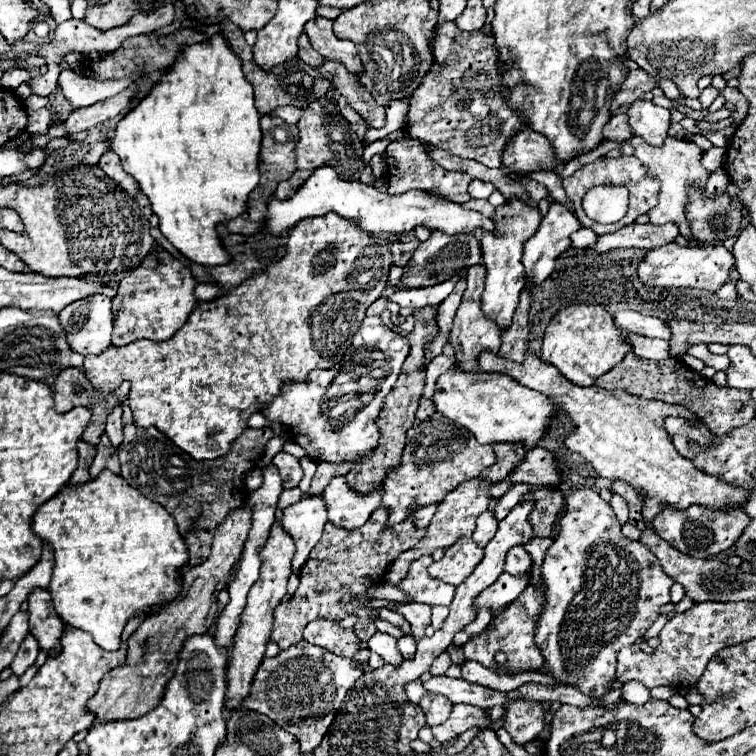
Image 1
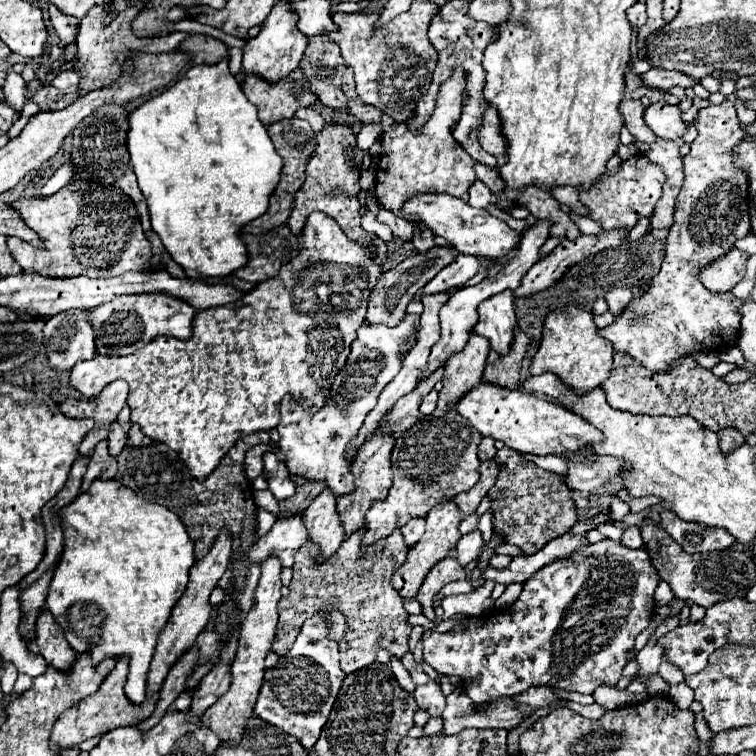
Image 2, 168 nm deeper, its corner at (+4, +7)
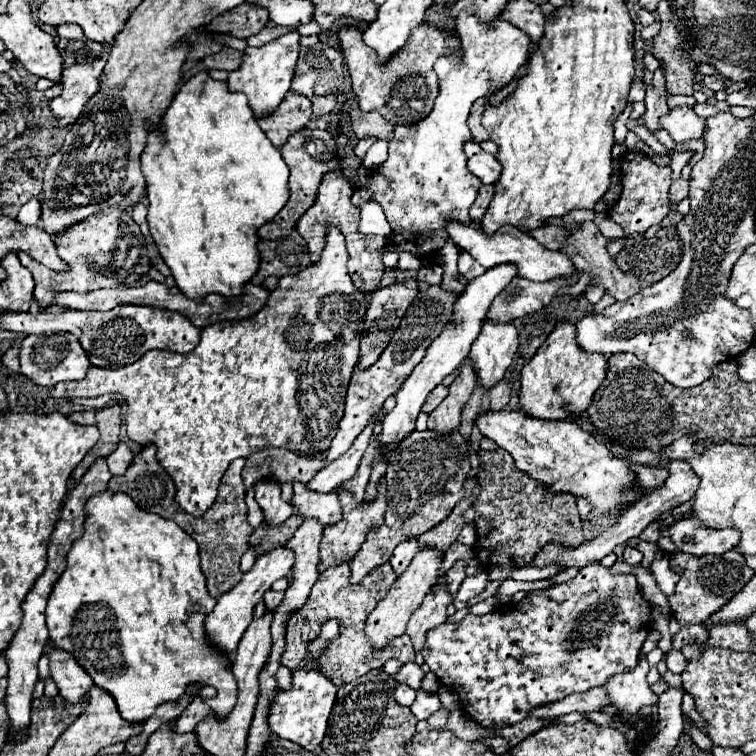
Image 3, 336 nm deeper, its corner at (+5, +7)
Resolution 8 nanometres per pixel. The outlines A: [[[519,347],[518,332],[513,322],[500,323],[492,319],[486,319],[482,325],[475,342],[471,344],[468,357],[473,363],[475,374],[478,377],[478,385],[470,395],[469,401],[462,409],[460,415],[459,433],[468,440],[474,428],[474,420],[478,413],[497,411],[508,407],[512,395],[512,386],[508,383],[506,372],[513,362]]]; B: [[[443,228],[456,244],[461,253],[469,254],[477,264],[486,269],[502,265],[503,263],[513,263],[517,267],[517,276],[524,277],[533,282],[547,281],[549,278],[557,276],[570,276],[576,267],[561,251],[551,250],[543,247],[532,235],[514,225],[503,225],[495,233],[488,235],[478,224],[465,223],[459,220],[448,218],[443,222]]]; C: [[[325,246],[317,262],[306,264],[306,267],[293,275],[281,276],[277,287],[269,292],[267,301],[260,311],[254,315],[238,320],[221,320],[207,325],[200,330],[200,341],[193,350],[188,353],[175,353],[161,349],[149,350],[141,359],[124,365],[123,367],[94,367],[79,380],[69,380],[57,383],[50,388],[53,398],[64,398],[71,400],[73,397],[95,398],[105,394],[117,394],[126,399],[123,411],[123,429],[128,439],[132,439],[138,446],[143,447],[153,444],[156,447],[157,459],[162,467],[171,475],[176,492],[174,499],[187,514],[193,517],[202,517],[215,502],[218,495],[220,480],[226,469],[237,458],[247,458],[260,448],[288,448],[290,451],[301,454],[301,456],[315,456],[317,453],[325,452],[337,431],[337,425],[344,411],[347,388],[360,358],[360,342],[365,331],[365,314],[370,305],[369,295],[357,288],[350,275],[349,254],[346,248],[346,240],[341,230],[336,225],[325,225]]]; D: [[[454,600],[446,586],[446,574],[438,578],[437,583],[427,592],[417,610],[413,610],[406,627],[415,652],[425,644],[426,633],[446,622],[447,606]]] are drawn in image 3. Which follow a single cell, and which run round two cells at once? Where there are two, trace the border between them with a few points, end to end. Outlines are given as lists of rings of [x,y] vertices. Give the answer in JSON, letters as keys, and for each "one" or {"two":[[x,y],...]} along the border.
{"A":{"two":[[505,378],[503,377],[495,384],[487,387],[478,384]]},"B":"one","C":"one","D":"one"}

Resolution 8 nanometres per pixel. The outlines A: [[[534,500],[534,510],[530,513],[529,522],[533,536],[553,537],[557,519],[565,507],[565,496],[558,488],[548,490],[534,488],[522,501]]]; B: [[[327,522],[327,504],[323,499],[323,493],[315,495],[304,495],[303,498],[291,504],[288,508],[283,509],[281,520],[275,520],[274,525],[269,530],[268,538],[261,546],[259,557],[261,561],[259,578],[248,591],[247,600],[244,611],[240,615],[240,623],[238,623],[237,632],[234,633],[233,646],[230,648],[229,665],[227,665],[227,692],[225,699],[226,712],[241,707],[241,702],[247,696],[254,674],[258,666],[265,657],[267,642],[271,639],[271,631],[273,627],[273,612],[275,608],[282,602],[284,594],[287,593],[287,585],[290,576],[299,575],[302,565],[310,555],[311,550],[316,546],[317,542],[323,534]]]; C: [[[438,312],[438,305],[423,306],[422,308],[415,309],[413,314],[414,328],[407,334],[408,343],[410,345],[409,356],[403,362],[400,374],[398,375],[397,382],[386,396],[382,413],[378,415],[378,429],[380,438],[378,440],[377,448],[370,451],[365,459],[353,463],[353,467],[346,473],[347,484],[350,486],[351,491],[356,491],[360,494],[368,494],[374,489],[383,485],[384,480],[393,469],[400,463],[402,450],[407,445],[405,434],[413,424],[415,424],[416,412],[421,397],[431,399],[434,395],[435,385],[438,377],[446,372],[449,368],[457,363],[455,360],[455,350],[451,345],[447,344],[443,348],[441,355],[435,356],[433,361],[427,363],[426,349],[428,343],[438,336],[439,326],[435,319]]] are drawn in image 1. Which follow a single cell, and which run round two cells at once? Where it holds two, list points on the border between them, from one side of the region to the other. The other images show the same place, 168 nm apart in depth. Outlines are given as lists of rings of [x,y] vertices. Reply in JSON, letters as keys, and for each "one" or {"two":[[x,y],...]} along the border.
{"A":"one","B":{"two":[[281,520],[281,525],[294,542],[294,553],[291,560],[291,570],[293,572]]},"C":{"two":[[427,363],[425,365],[423,396]]}}

